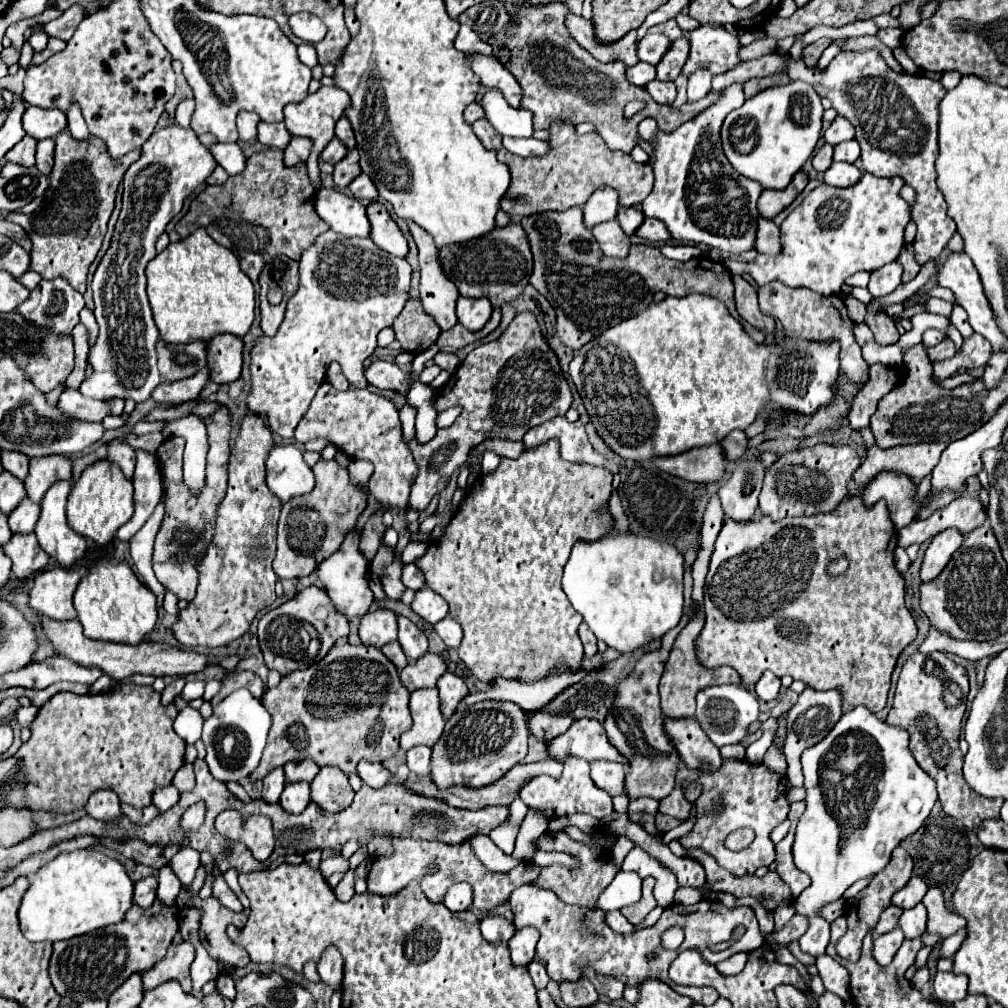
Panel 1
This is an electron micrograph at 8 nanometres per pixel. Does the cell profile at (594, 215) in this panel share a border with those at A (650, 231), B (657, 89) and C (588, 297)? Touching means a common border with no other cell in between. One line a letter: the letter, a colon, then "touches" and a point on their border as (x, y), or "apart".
A: apart
B: apart
C: touches (582, 219)

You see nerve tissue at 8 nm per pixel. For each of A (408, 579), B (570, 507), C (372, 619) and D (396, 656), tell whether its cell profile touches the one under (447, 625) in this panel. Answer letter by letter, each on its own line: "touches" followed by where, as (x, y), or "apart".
A: apart
B: touches (460, 626)
C: apart
D: apart

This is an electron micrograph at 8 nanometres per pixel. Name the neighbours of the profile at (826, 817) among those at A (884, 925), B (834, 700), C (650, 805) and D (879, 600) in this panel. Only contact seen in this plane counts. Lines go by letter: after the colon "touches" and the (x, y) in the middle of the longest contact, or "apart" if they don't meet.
A: apart
B: touches (815, 744)
C: apart
D: touches (863, 705)

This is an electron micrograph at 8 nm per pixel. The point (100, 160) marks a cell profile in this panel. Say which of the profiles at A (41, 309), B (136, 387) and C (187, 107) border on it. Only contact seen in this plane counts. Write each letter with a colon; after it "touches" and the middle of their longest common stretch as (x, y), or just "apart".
A: touches (66, 280)
B: touches (130, 164)
C: apart

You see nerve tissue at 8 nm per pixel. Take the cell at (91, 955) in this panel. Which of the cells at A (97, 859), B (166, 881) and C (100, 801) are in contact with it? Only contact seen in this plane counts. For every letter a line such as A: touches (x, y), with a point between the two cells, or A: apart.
A: touches (94, 930)
B: touches (165, 905)
C: apart

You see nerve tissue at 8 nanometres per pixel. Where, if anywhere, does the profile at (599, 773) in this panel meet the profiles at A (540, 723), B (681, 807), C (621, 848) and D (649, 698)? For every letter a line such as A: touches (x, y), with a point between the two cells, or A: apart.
A: apart
B: apart
C: apart
D: touches (625, 780)

